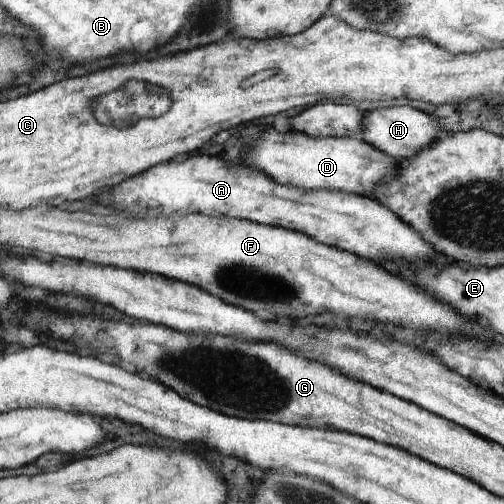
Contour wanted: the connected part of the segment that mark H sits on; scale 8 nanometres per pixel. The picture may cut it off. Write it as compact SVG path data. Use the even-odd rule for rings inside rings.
M380 107L371 112L364 114L365 125L361 132L362 140L377 147L384 154L388 154L394 159L405 159L415 155L418 151L425 149L427 146L435 145L438 139L447 137L446 132L442 132L436 124L436 120L424 111L413 107Z

